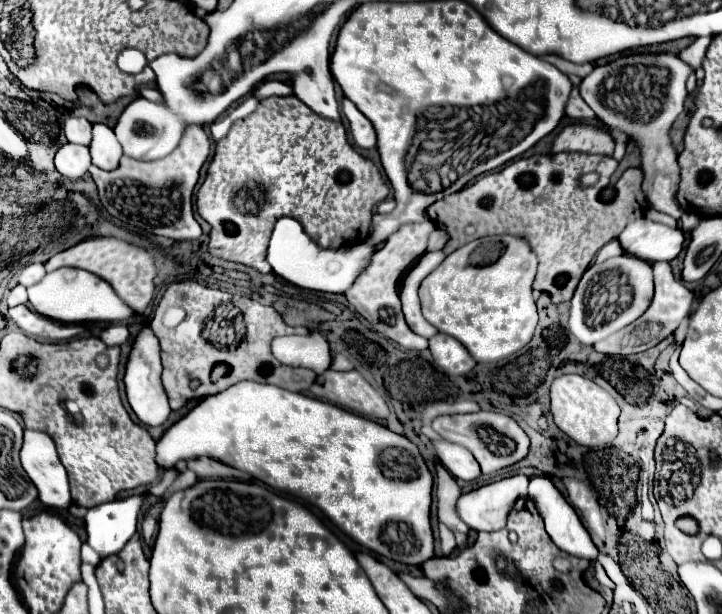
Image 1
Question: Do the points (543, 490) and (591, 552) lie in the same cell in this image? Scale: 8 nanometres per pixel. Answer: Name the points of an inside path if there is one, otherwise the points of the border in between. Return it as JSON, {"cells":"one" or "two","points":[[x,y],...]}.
{"cells":"one","points":[[581,540]]}

